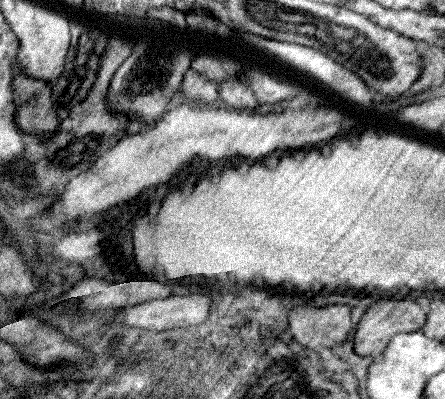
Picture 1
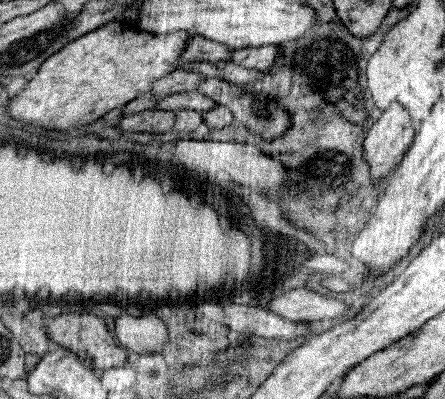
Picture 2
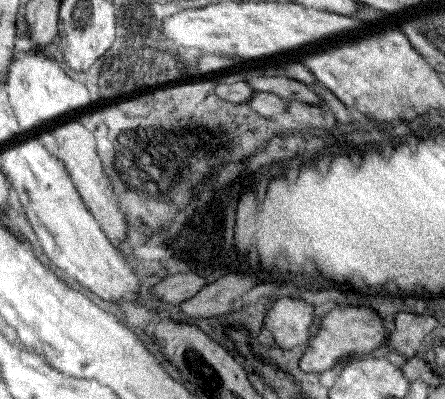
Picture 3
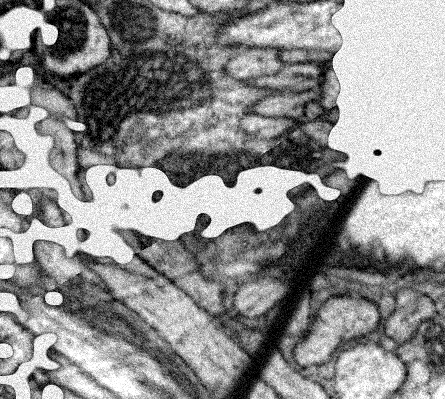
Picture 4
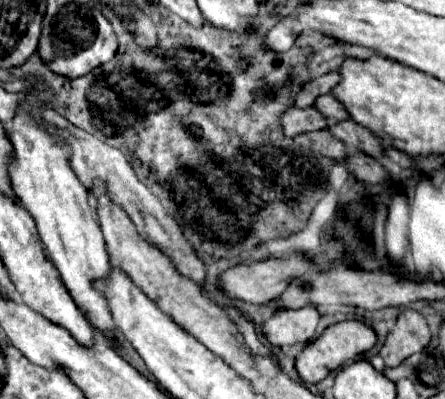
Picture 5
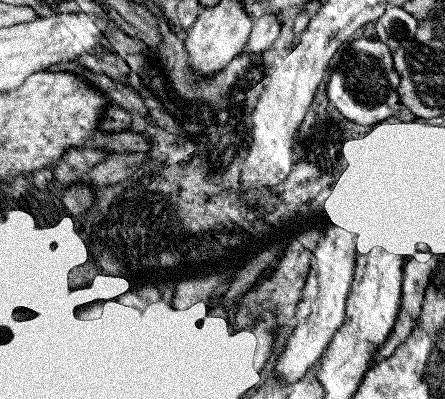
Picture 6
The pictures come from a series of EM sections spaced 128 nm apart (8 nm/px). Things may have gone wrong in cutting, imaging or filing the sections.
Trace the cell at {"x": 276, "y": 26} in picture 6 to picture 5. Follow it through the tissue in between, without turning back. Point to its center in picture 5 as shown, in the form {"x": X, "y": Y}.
{"x": 184, "y": 5}

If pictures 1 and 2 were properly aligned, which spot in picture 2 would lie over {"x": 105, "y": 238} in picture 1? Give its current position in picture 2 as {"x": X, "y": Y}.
{"x": 330, "y": 260}

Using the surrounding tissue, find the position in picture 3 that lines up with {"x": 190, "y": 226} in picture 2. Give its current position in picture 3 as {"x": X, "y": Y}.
{"x": 240, "y": 201}

